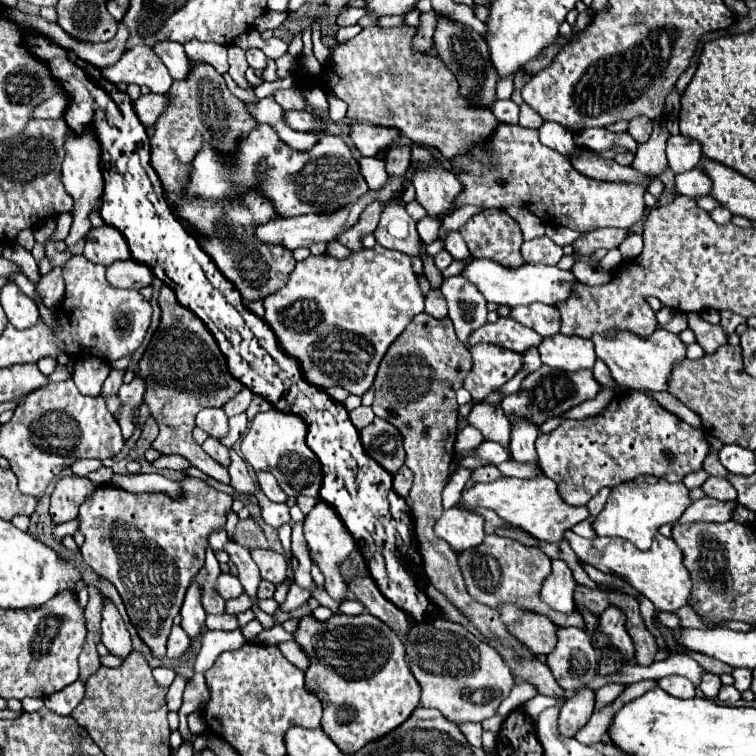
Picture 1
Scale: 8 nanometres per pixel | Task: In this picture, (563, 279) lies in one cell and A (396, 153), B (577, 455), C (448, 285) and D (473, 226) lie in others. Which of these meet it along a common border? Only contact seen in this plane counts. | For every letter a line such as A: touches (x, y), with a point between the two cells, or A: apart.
A: apart
B: apart
C: touches (475, 287)
D: touches (498, 262)

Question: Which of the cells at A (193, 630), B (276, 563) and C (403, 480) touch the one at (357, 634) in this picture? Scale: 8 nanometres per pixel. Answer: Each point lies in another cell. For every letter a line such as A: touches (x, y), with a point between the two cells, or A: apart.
A: apart
B: apart
C: apart

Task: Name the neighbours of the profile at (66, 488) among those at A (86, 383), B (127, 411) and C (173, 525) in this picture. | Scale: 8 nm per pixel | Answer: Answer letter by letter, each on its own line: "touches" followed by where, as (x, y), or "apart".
A: apart
B: apart
C: touches (84, 500)

